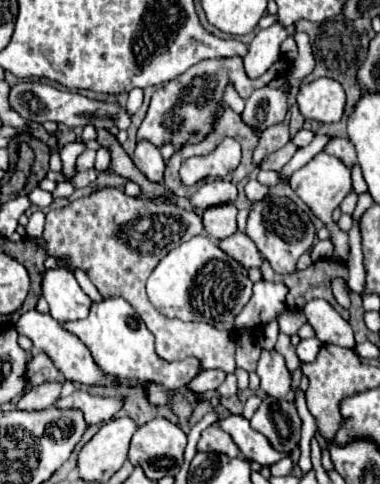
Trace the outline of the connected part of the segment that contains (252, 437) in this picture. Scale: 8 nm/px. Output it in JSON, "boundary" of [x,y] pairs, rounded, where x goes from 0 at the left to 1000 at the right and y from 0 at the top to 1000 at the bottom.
{"boundary":[[[608,853],[587,866],[571,866],[566,878],[608,899],[608,907],[629,924],[634,940],[676,952],[682,961],[718,961],[724,952],[750,944],[745,936],[724,936],[724,928],[713,928],[713,919],[703,911],[703,903],[692,903],[687,895],[661,886],[655,870],[639,857]]]}

